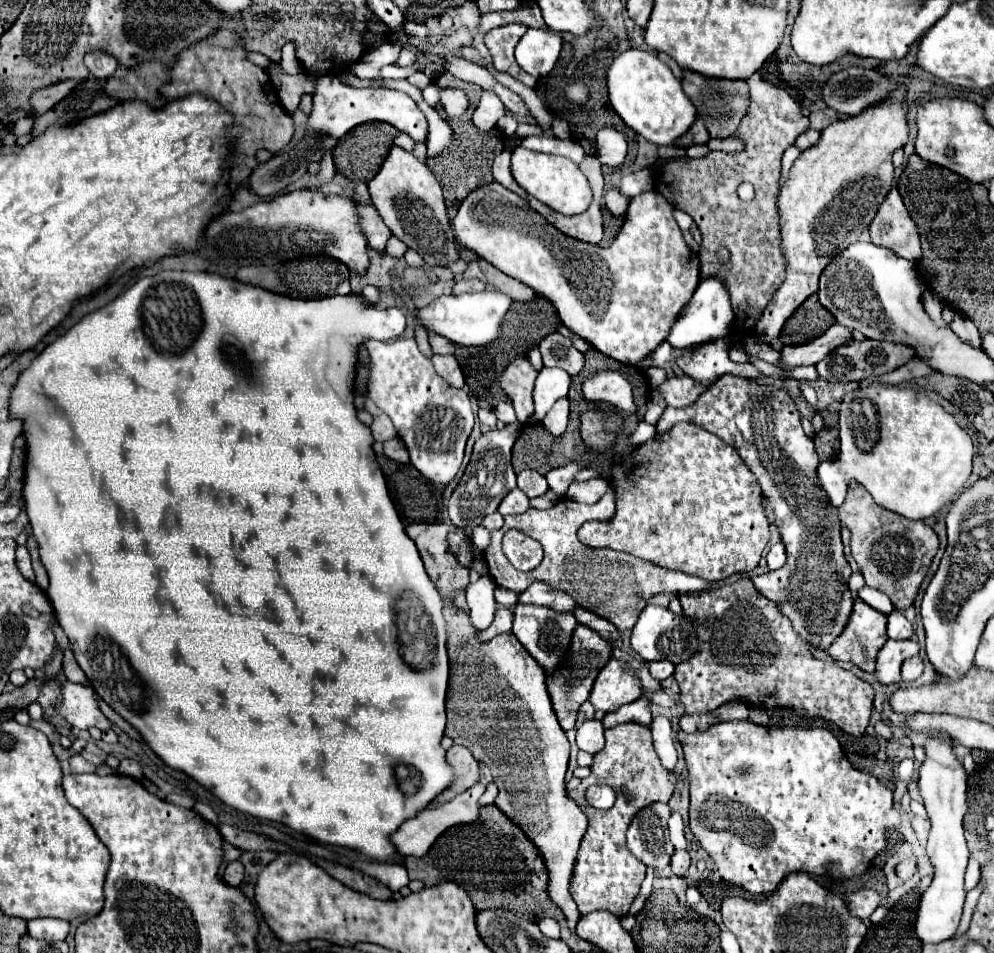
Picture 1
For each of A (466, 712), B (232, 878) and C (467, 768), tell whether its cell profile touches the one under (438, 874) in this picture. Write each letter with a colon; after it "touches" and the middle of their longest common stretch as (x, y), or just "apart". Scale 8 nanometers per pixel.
A: touches (541, 855)
B: apart
C: apart

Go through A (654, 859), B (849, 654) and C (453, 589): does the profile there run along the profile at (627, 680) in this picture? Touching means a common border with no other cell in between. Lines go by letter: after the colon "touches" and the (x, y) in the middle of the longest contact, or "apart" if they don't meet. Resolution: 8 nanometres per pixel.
A: apart
B: apart
C: apart

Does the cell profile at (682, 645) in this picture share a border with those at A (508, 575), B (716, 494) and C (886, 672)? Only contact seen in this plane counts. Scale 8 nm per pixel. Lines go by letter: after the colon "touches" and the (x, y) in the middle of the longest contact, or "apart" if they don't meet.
A: touches (638, 616)
B: apart
C: apart

